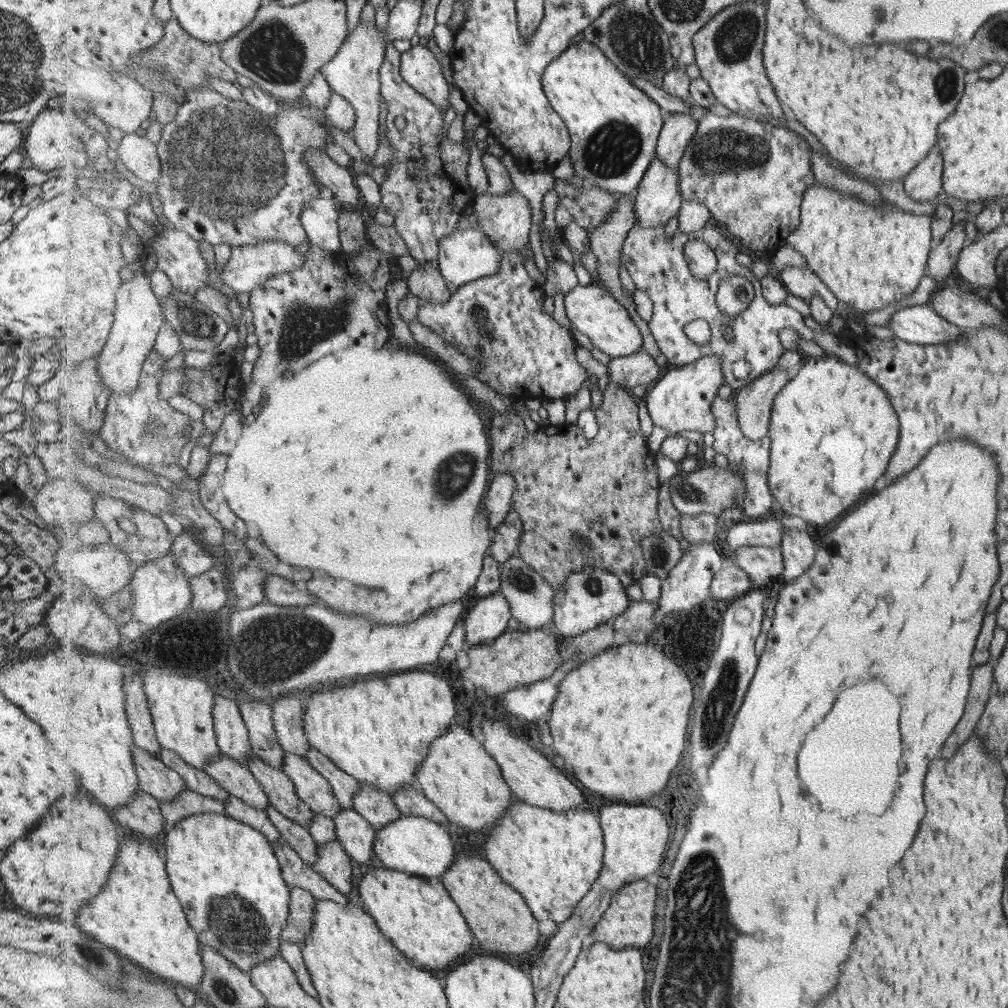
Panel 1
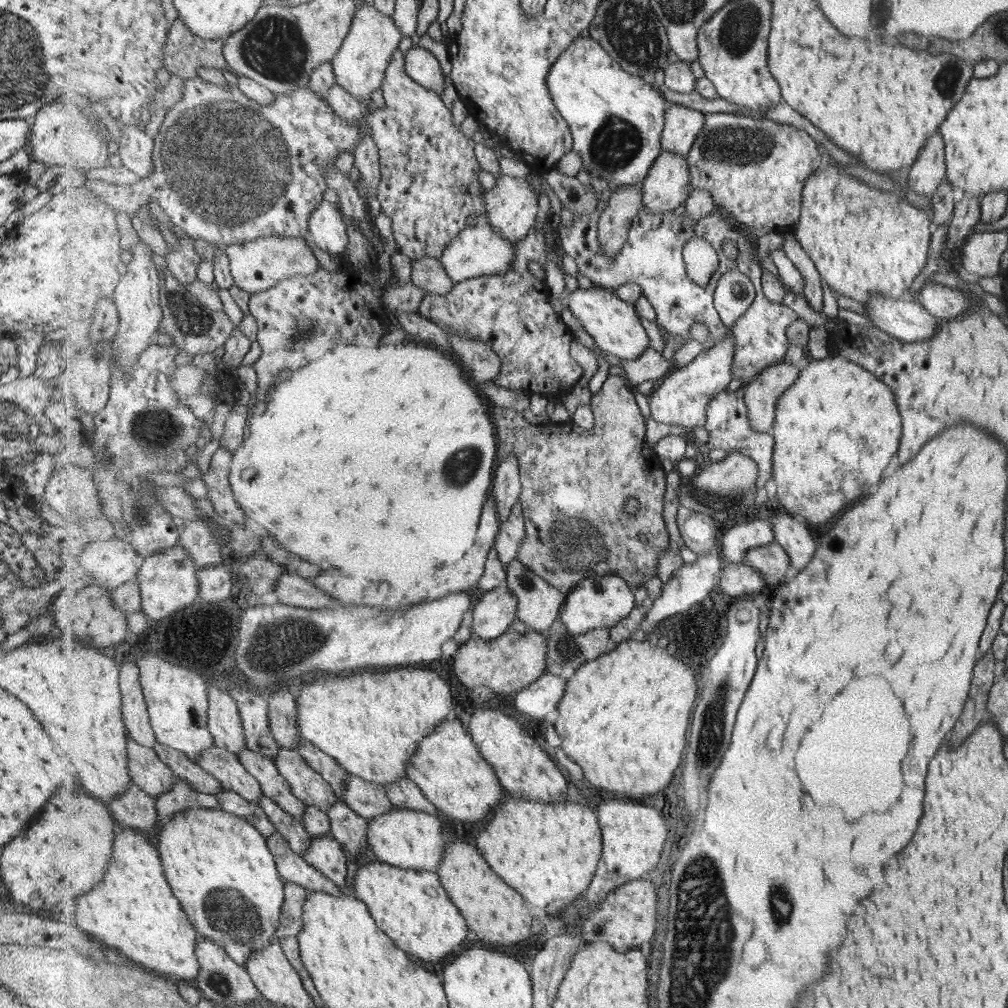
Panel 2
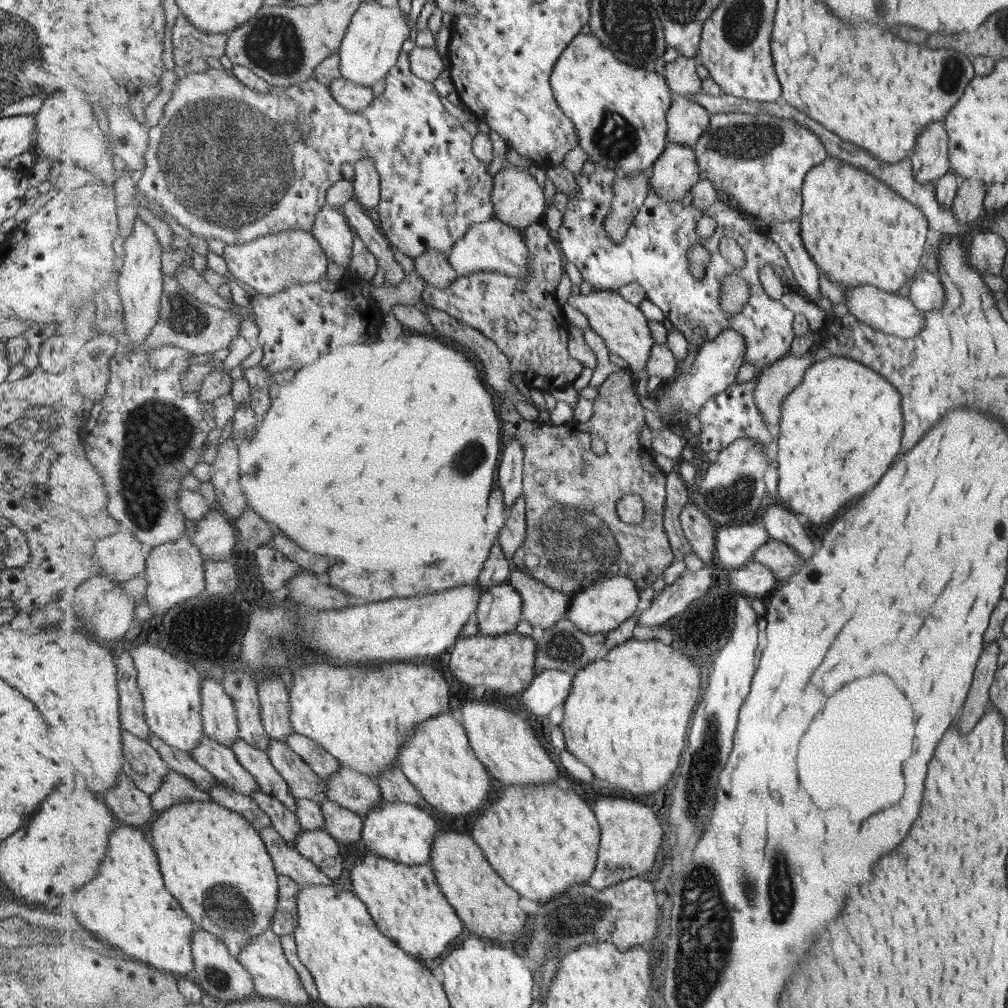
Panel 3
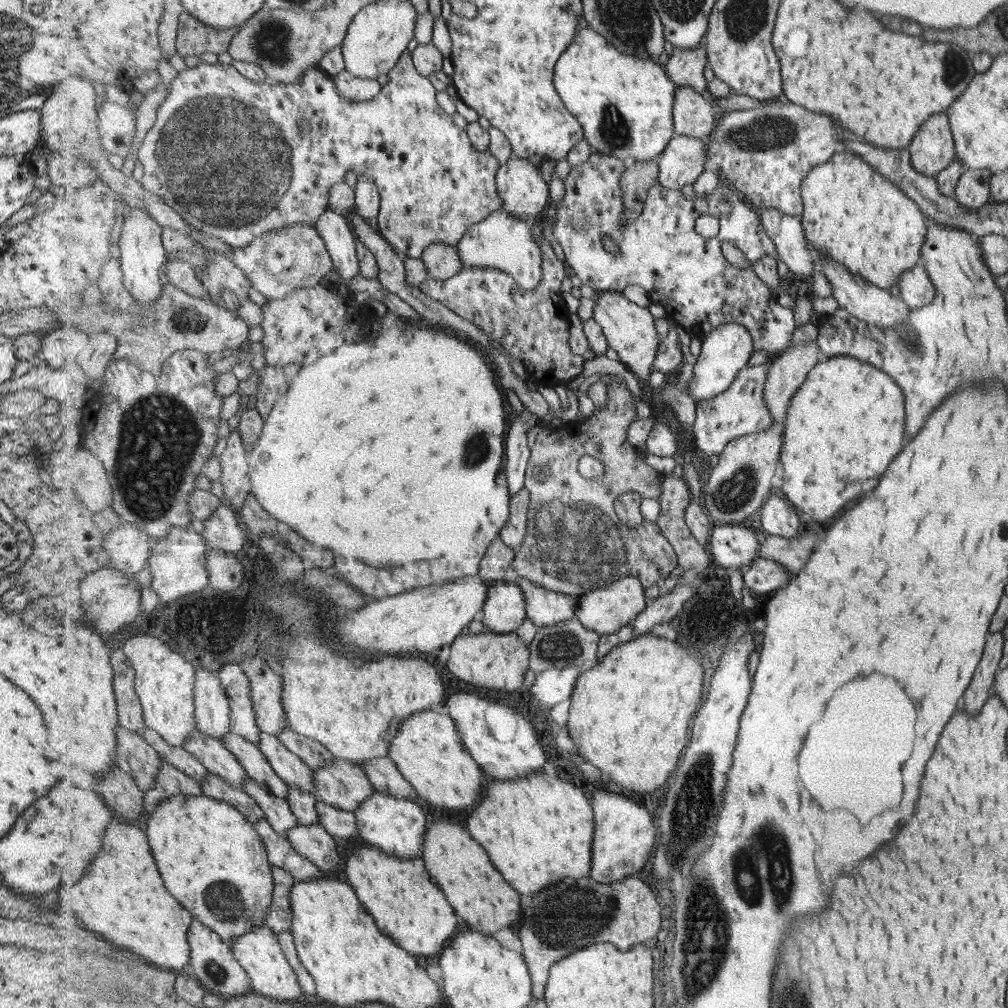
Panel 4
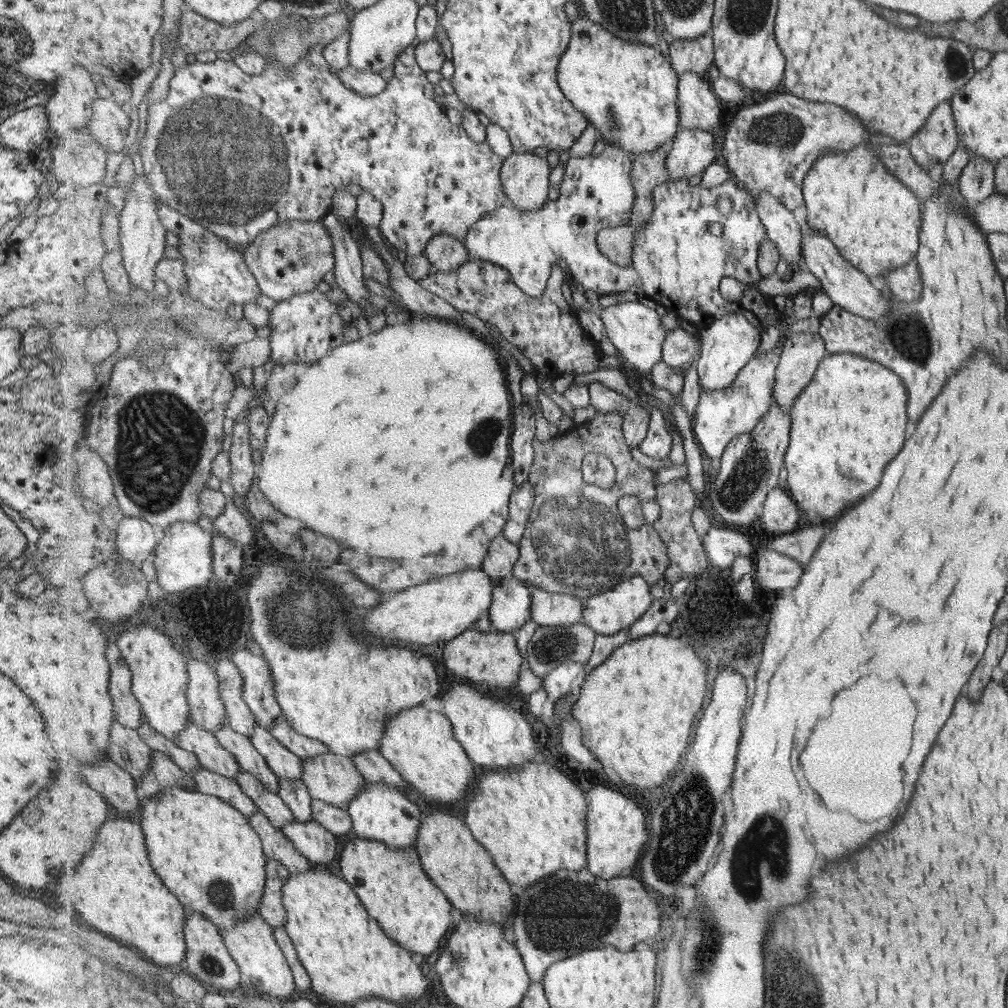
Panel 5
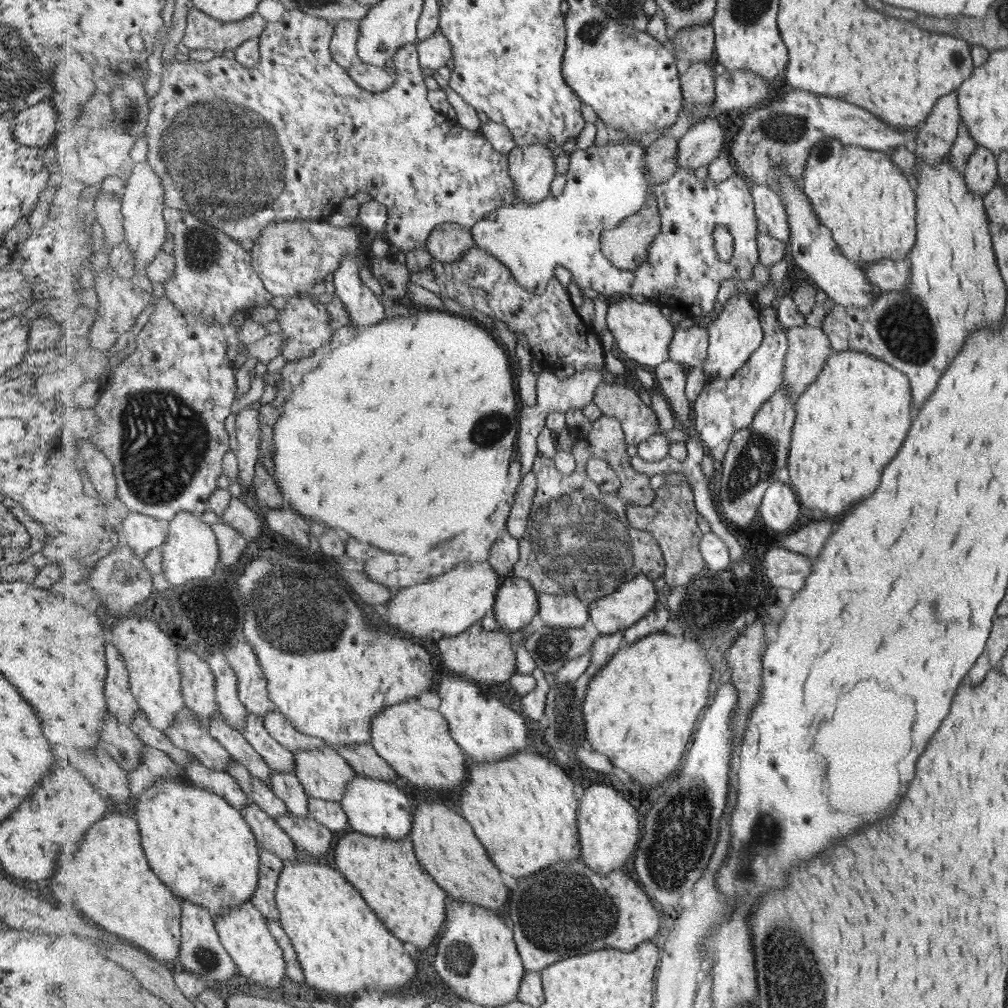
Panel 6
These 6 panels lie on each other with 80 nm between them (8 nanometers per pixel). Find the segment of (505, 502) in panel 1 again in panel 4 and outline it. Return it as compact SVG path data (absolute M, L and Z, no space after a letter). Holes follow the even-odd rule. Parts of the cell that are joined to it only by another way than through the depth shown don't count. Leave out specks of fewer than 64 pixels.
M529 414L517 415L511 434L506 438L506 457L504 462L507 482L509 482L509 494L519 494L526 488L526 473L531 459L531 448L529 448Z

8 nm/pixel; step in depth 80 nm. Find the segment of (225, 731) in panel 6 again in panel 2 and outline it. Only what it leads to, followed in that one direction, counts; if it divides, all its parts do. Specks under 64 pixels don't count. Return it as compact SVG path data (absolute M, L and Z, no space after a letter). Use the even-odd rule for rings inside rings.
M249 748L238 754L240 761L255 778L258 778L262 791L271 797L283 810L293 816L304 818L307 804L294 795L288 780L280 773L273 758Z

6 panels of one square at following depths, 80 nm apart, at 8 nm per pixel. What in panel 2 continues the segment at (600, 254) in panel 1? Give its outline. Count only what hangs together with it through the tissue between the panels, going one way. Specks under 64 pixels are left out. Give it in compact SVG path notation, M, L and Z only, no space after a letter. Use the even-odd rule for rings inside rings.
M637 183L614 188L598 226L606 255L614 257L628 242L634 218L644 206L643 187L643 183Z

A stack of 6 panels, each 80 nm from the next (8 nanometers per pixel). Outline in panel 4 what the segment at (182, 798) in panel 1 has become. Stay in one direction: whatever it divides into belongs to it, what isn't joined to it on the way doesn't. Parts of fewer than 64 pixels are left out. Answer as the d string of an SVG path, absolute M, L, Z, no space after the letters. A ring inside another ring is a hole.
M163 760L164 763L157 773L156 783L152 789L146 790L145 806L150 814L165 799L169 799L177 795L203 795L202 784L195 780L192 776L185 774L180 768L174 764Z

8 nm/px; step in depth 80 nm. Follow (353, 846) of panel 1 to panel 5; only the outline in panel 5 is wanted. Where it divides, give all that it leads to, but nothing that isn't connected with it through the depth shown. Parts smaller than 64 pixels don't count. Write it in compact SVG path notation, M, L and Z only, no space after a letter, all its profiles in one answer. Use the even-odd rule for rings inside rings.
M312 800L313 820L322 824L335 836L349 834L354 830L354 822L347 808L335 806L322 800Z

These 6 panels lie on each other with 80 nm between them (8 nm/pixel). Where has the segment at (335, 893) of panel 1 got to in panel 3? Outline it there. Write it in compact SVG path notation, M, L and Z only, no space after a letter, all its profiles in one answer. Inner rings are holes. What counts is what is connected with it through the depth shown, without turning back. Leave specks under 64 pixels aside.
M265 827L259 830L270 851L276 870L290 876L301 886L333 885L333 879L325 874L314 862L305 858L282 834L275 828Z

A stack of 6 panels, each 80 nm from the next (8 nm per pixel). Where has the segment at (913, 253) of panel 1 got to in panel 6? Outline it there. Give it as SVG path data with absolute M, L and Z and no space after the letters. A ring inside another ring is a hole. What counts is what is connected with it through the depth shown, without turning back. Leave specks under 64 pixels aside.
M827 137L811 149L803 186L817 216L831 229L842 253L853 263L864 268L865 265L883 259L905 259L911 248L914 248L913 240L917 240L917 226L916 222L913 222L913 214L916 214L913 192L902 168L893 162L891 152L844 145L839 139Z

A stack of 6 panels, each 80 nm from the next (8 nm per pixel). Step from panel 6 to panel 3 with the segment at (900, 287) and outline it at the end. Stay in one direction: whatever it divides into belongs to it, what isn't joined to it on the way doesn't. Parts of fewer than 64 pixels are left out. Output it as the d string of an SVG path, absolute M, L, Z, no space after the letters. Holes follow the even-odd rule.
M920 270L909 281L908 299L921 312L939 308L944 301L944 290L937 276L926 270Z

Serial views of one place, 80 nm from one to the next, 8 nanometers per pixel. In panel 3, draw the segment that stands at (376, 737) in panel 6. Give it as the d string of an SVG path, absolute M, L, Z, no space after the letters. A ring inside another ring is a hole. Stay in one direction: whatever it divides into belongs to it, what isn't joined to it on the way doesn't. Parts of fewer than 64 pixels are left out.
M451 711L418 724L411 740L400 748L398 766L430 805L455 816L479 812L500 788L477 758L459 715Z

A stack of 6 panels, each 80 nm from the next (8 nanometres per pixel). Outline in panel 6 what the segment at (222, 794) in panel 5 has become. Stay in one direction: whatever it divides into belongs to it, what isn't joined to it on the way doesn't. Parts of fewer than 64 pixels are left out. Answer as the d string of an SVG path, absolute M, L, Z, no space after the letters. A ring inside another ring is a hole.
M197 758L185 766L188 780L198 787L226 797L235 808L241 810L251 802L248 794L240 787L238 780L228 771L215 770L205 766Z

